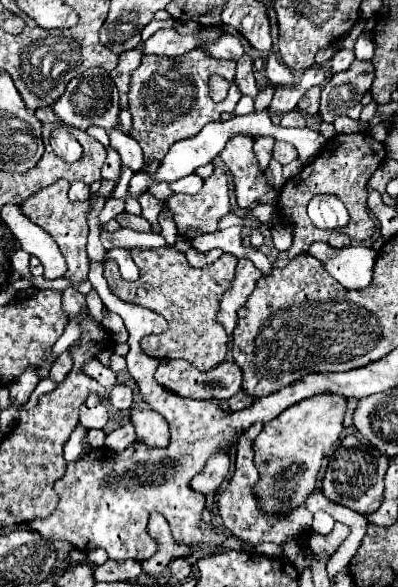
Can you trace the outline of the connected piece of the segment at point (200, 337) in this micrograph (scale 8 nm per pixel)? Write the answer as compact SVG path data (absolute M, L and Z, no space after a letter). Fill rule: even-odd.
M130 249L132 259L140 267L140 279L136 283L124 281L118 273L116 261L104 263L104 277L116 297L128 303L142 305L146 309L156 311L168 321L168 331L162 335L148 335L142 339L140 347L146 355L154 359L184 359L190 361L200 371L208 371L224 361L228 351L226 331L214 321L218 305L226 289L230 289L236 277L238 259L232 253L224 253L218 261L206 267L192 267L184 253L170 249Z

